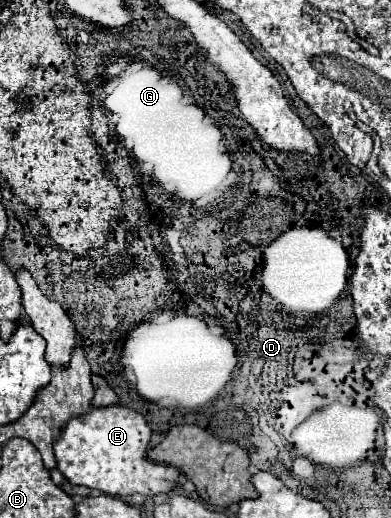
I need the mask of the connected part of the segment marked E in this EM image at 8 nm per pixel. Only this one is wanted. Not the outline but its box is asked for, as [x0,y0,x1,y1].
[55,404,179,496]

